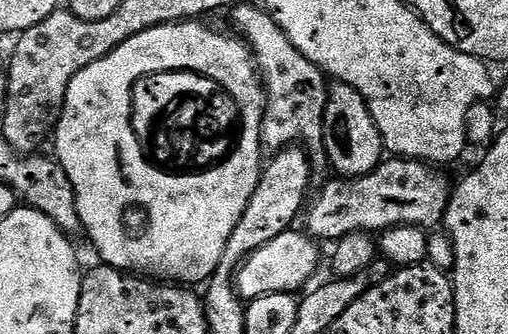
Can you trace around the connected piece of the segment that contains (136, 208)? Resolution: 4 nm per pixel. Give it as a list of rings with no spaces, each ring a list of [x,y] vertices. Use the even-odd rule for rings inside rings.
[[[182,20],[179,24],[163,24],[142,30],[142,34],[134,34],[134,38],[122,42],[122,46],[110,54],[83,68],[70,82],[60,121],[54,129],[55,159],[60,161],[74,186],[76,209],[83,231],[88,231],[97,254],[104,259],[101,261],[107,267],[117,268],[119,272],[167,282],[172,286],[203,285],[216,275],[226,242],[230,242],[230,234],[234,234],[234,226],[238,226],[262,171],[260,131],[264,125],[268,93],[256,58],[239,35],[231,31],[219,32],[204,23],[208,22]],[[167,68],[200,68],[200,72],[208,72],[208,76],[222,78],[222,82],[236,92],[236,100],[240,100],[244,108],[244,144],[240,144],[240,152],[236,152],[236,156],[232,156],[232,160],[228,160],[220,172],[212,172],[212,176],[203,176],[200,180],[167,180],[148,168],[148,160],[132,137],[129,107],[134,86],[143,76]]]

